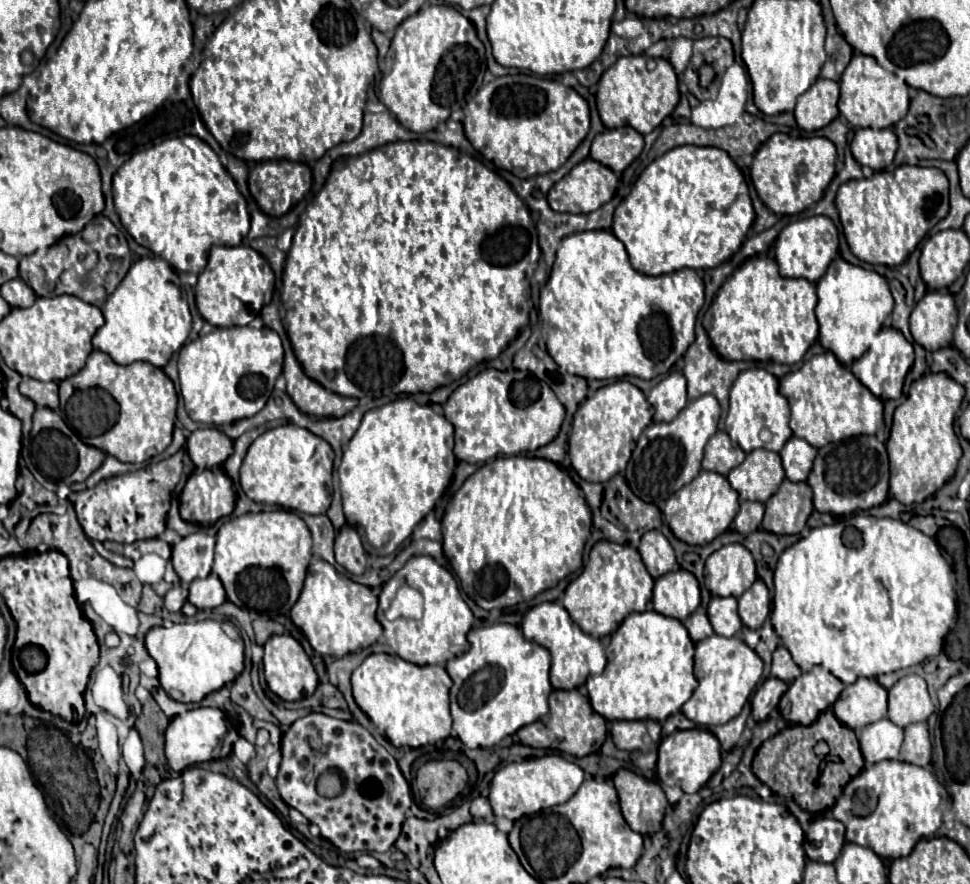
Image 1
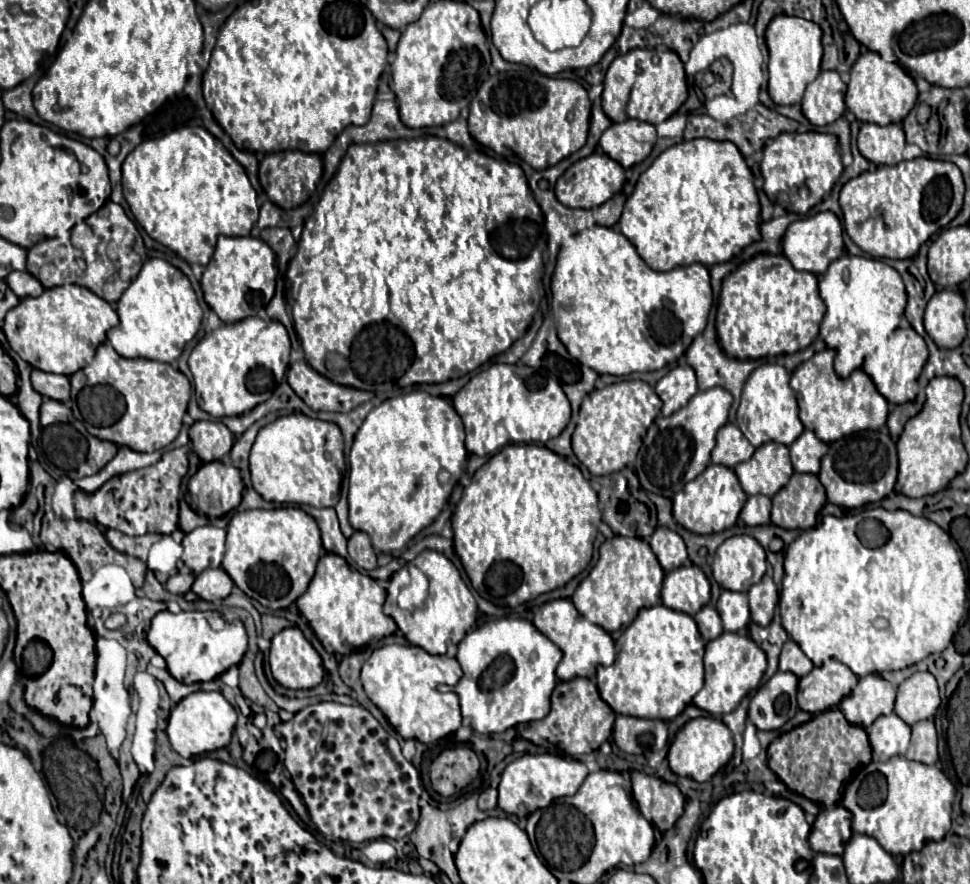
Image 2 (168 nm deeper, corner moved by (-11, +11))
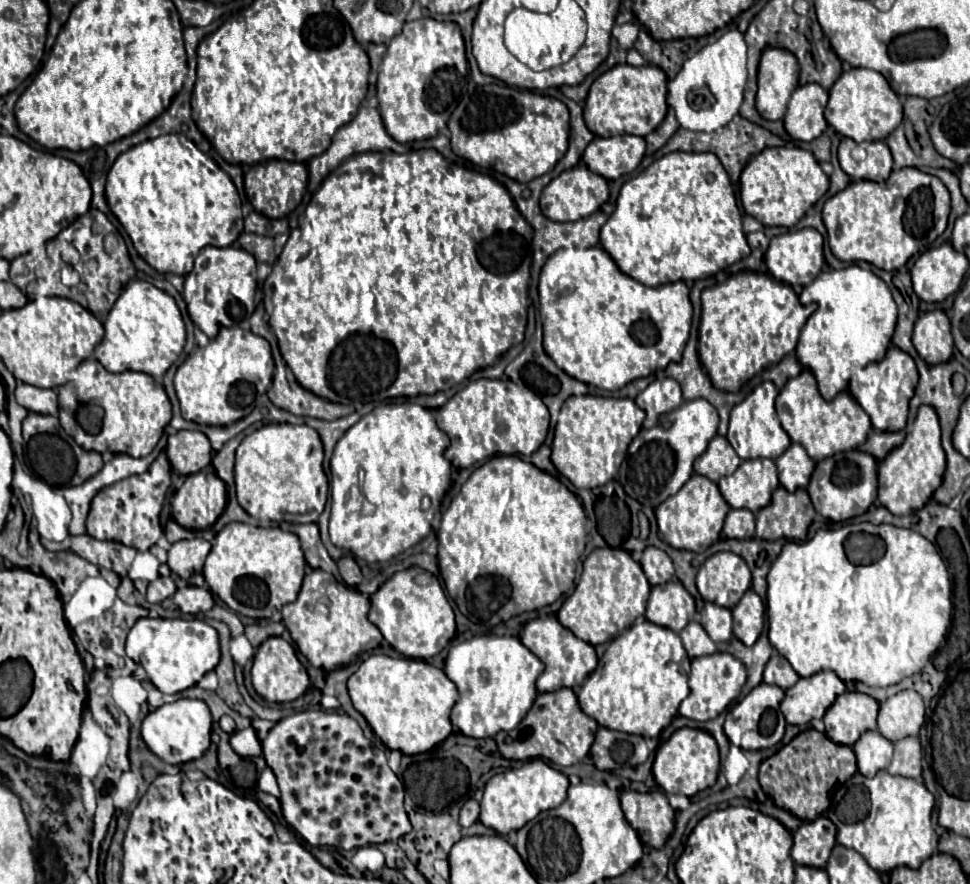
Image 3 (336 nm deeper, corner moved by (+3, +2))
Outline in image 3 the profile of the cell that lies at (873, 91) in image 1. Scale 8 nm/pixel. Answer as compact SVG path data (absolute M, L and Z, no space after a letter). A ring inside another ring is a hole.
M850 68L846 72L842 72L842 76L834 82L834 86L830 88L830 100L824 112L828 124L842 136L854 138L856 142L872 142L872 140L884 140L896 126L898 122L902 122L902 102L898 98L898 94L890 88L890 84L886 82L886 78L874 70L868 68Z

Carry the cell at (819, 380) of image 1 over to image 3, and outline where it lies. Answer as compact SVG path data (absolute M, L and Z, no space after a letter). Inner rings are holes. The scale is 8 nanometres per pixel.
M806 368L798 376L790 378L786 386L780 390L776 398L776 412L790 440L802 444L814 462L820 462L822 458L828 458L838 450L858 448L866 442L866 436L872 430L870 416L862 410L862 406L858 406L858 402L846 390L830 402L824 400L818 392L814 374Z

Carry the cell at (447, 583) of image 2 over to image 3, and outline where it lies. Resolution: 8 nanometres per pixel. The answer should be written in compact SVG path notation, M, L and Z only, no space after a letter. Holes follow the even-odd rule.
M418 566L396 572L372 596L368 620L378 626L382 636L404 656L430 660L442 652L456 634L454 610L434 574Z

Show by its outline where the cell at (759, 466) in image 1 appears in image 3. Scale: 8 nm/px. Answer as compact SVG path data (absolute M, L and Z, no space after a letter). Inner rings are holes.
M770 458L742 460L734 474L720 478L718 486L732 508L758 512L772 502L772 492L778 488L776 464Z

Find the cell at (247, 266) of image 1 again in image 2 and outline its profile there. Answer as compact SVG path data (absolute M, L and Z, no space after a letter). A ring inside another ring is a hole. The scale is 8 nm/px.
M220 235L212 261L206 265L200 281L204 301L224 323L234 323L244 317L252 317L270 303L276 285L276 273L276 257L262 239Z

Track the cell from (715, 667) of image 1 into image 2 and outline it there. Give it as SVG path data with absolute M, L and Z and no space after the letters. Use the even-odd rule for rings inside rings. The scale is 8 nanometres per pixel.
M724 631L718 639L706 645L706 655L704 655L706 681L700 693L694 697L694 705L712 715L730 713L732 709L738 707L744 695L748 695L752 689L758 687L766 671L766 665L768 665L766 653L750 637Z

